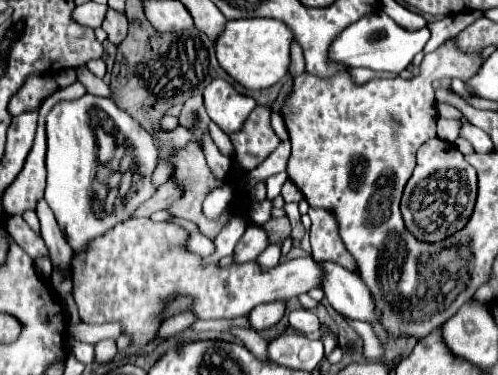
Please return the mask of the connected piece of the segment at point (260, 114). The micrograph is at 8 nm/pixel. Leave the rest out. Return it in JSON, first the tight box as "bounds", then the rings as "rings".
{"bounds":[230,106,280,174],"rings":[[[256,106],[244,126],[236,134],[230,134],[230,142],[234,146],[234,162],[242,168],[242,174],[260,166],[280,144],[270,126],[270,110]]]}

